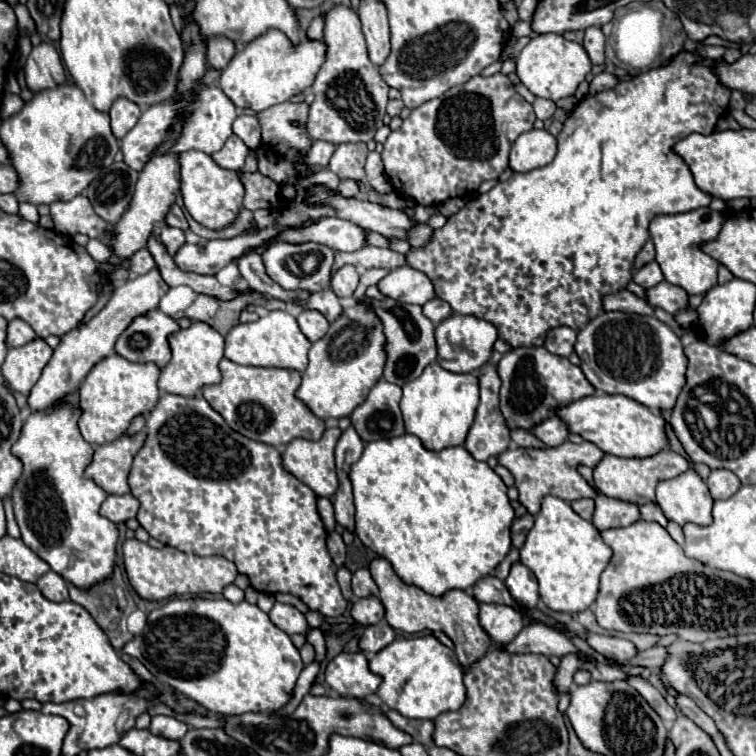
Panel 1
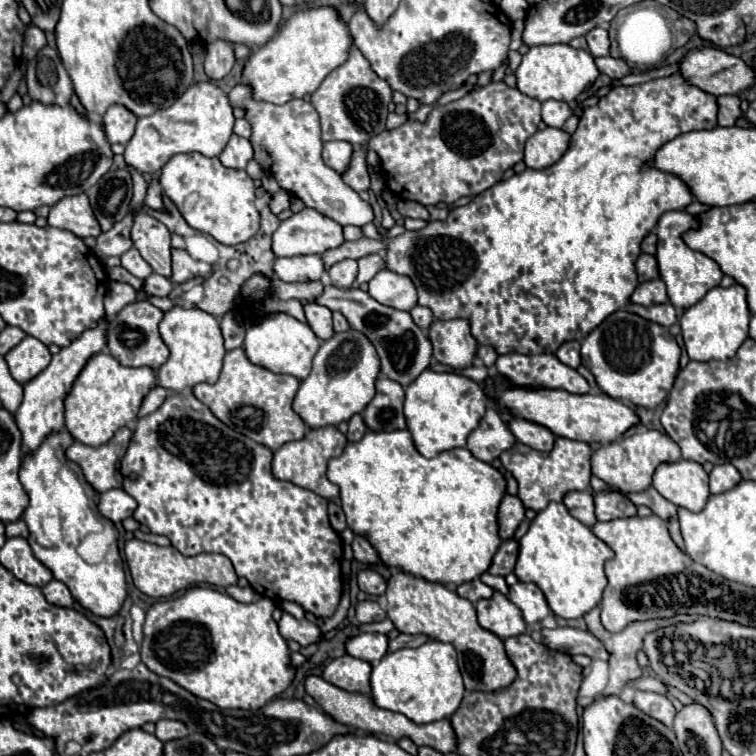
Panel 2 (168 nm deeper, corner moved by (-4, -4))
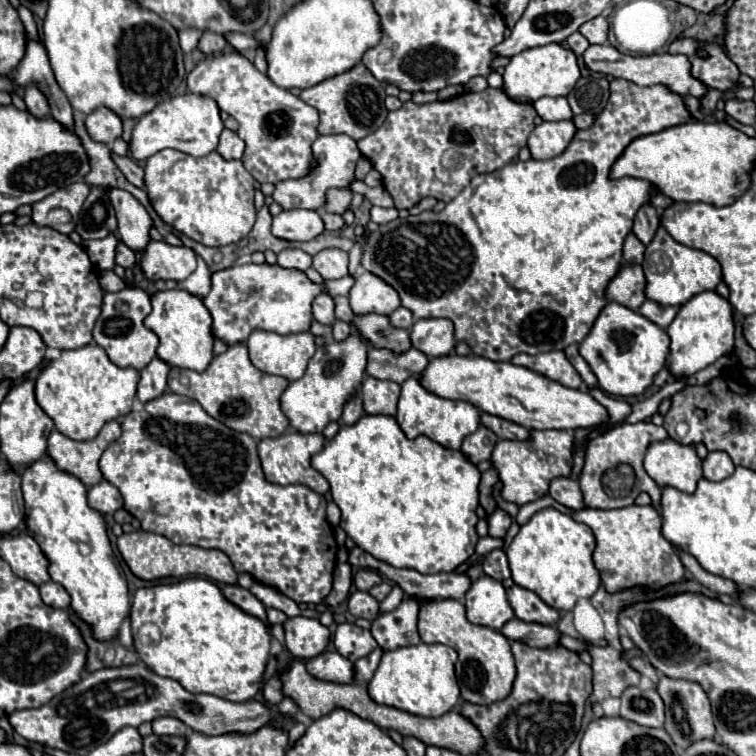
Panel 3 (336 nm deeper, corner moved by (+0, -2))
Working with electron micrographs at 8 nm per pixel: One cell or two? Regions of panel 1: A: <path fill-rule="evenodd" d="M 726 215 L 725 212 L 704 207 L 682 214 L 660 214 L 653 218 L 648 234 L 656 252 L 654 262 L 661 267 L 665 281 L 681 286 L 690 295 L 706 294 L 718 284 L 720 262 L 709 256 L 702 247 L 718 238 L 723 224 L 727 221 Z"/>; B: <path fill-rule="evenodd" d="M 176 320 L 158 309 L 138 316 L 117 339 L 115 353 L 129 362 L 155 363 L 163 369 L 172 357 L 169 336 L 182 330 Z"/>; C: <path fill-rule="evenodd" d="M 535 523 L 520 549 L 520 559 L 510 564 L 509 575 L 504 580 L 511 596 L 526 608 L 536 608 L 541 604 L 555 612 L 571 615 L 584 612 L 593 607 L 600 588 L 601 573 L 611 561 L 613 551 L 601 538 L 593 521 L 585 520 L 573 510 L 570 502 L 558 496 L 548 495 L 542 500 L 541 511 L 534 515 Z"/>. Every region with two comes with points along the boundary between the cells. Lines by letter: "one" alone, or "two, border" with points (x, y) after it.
A: one
B: one
C: two, border (520, 559), (536, 578), (540, 601)

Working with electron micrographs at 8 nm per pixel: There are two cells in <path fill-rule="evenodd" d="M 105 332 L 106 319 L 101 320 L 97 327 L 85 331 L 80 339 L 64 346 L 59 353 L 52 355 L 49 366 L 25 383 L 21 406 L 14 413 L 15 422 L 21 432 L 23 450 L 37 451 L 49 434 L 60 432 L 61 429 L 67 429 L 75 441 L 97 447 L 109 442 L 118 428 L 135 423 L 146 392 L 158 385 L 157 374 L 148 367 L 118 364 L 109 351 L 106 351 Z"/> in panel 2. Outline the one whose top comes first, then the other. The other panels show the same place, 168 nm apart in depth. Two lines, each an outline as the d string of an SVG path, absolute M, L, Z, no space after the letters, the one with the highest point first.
M106 319L101 320L97 327L85 331L80 339L73 340L69 346L64 346L59 353L52 355L49 366L25 383L21 406L14 413L15 422L21 432L23 450L37 451L37 448L41 446L49 434L64 429L63 399L69 392L75 378L79 376L79 372L83 370L87 360L93 354L106 351L105 332Z
M109 351L93 354L63 399L64 429L67 429L75 441L87 446L106 444L118 428L135 423L146 392L158 385L156 375L148 367L118 364Z

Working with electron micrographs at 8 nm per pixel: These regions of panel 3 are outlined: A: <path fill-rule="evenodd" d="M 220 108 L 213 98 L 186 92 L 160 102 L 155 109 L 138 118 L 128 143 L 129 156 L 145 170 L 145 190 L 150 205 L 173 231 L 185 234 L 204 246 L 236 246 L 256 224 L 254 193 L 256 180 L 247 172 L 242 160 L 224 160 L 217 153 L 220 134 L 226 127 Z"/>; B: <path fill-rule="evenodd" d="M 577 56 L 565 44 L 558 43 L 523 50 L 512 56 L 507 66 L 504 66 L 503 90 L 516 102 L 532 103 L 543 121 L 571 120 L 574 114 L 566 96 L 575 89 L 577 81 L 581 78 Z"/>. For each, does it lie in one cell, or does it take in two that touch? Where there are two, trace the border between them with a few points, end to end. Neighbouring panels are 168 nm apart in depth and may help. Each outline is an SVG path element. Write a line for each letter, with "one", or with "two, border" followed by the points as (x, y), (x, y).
A: two, border (215, 151), (203, 156), (194, 156), (179, 149), (166, 148), (153, 153), (142, 163)
B: two, border (565, 97), (561, 95), (545, 95), (531, 102)

